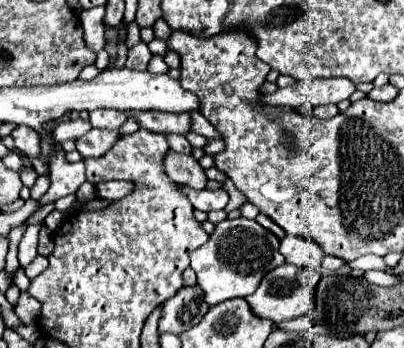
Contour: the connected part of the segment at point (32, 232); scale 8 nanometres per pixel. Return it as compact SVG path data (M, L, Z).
M42 222L38 224L28 224L20 244L18 244L18 260L22 264L22 268L26 264L30 264L36 256L36 246L38 246L38 234L40 234L40 228L42 228Z

